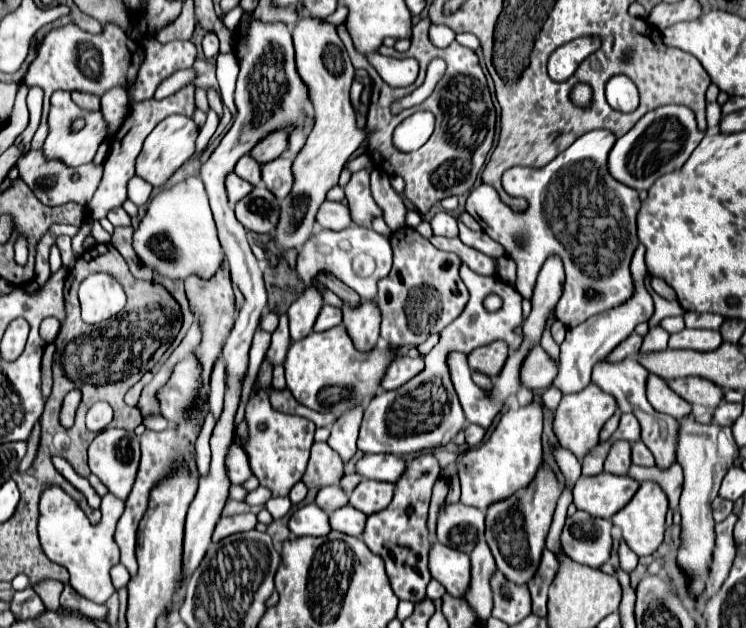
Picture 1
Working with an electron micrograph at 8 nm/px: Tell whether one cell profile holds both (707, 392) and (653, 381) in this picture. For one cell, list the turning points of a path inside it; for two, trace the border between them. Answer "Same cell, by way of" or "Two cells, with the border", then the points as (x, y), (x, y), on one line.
Two cells, with the border (668, 381), (669, 387), (677, 395), (680, 395), (686, 402), (695, 407)

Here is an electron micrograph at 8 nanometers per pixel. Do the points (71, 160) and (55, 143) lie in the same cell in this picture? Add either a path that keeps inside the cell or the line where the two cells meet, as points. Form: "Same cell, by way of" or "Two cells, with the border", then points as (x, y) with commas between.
Same cell, by way of (67, 149)

